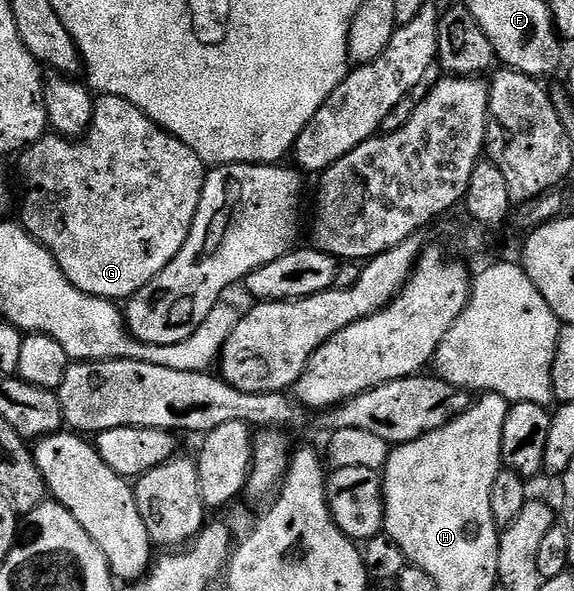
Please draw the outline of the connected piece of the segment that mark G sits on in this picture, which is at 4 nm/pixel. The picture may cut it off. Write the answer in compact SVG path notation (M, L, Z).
M113 94L97 97L95 104L92 123L83 138L69 140L59 136L45 136L33 146L25 148L19 155L20 178L24 181L24 203L20 206L18 221L35 242L45 246L50 256L54 256L58 268L62 268L66 280L70 280L74 288L95 298L127 300L133 298L142 288L146 288L146 284L150 284L150 280L154 280L154 276L158 276L158 272L162 272L166 264L174 260L174 256L178 255L182 244L186 242L186 236L190 235L191 224L194 223L194 216L198 212L198 204L202 200L206 163L190 148L186 148L182 140L178 140L173 134L166 133L161 126L154 124L154 120L147 118L134 104Z

